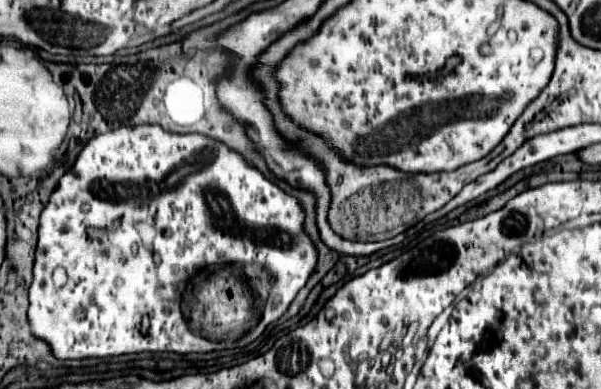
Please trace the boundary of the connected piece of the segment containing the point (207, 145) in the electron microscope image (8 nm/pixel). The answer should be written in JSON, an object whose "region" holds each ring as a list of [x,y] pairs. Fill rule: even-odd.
{"region":[[[140,125],[140,127],[120,127],[114,131],[108,131],[104,135],[92,137],[88,145],[80,151],[74,167],[60,179],[58,189],[52,193],[46,209],[40,217],[40,231],[38,231],[38,249],[34,259],[34,281],[32,281],[28,298],[27,317],[30,317],[32,333],[44,341],[50,343],[52,353],[58,359],[84,359],[84,357],[112,357],[122,353],[140,353],[140,351],[174,351],[174,353],[207,353],[211,351],[234,349],[239,347],[237,341],[210,341],[198,335],[194,335],[188,327],[188,321],[182,315],[180,305],[176,305],[176,299],[186,285],[188,277],[192,277],[198,269],[212,265],[212,263],[256,263],[260,267],[266,267],[272,277],[272,287],[266,301],[262,321],[258,321],[258,329],[250,329],[246,333],[246,343],[252,343],[268,323],[276,321],[288,305],[294,301],[296,293],[306,285],[314,265],[316,265],[316,249],[312,241],[306,237],[304,229],[304,211],[300,209],[300,203],[280,191],[276,185],[272,185],[258,169],[250,167],[238,153],[230,151],[224,143],[214,141],[206,135],[176,135],[168,133],[158,125]]]}

